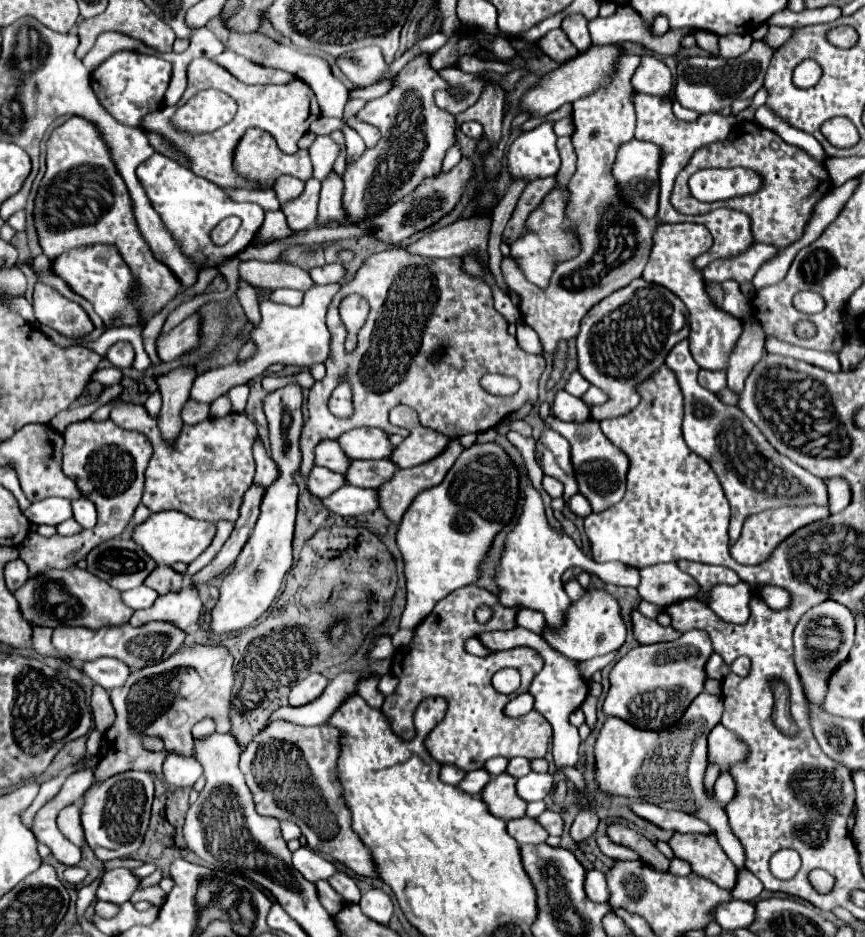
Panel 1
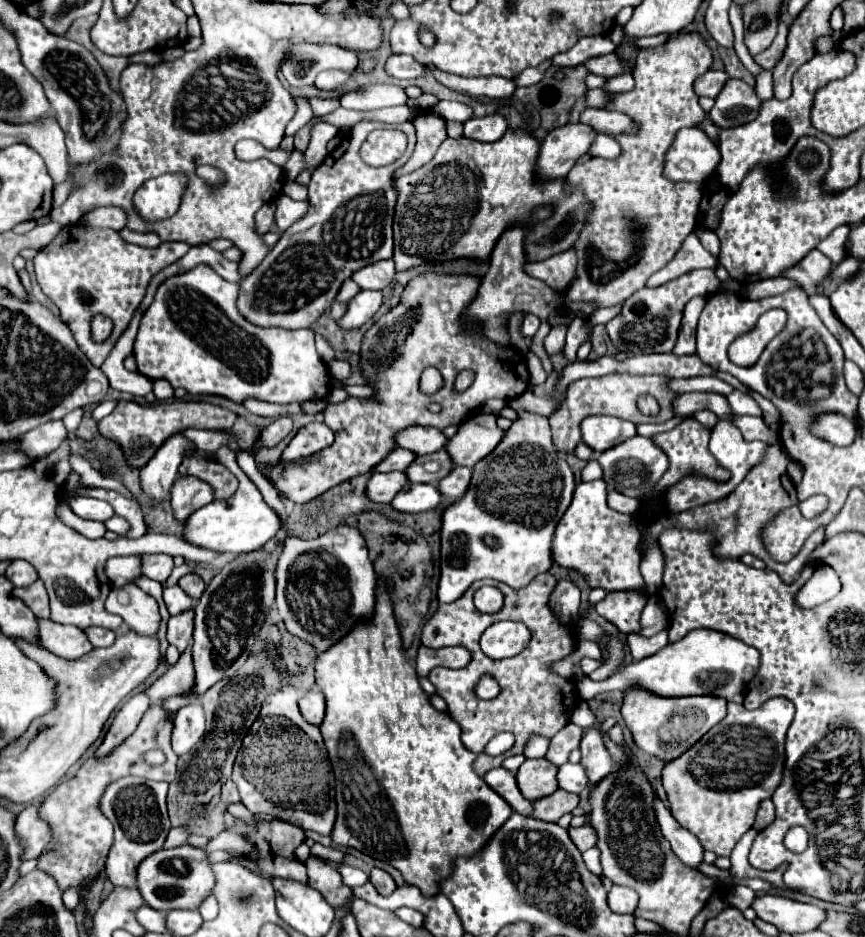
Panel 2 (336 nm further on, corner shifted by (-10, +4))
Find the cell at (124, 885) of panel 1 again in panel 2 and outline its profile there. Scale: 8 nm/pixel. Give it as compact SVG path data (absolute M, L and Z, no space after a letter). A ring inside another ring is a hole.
M183 844L171 850L159 850L145 858L139 866L137 884L145 904L149 904L155 910L197 910L201 902L213 894L215 874L203 848Z

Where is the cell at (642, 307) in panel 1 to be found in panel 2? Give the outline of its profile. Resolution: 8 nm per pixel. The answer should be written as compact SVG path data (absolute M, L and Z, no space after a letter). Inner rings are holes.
M691 270L659 288L641 288L631 298L625 300L623 310L611 322L607 322L607 334L615 348L625 350L629 354L645 354L645 352L671 352L677 340L681 314L693 296L707 296L719 288L719 280L715 270Z

